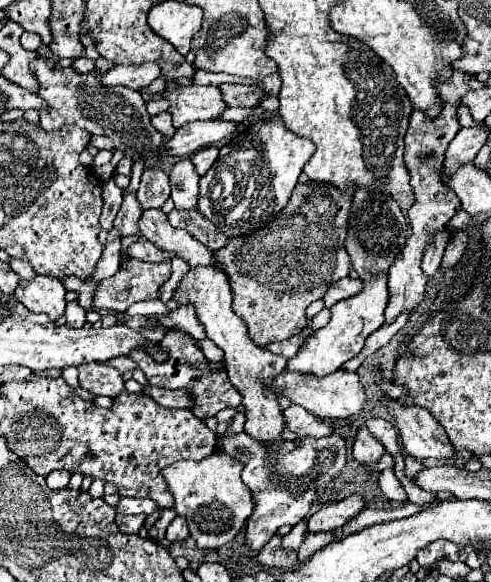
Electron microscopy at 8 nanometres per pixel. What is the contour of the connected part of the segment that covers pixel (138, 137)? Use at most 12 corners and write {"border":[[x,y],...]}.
{"border":[[30,62],[40,126],[108,136],[146,168],[164,138],[138,90]]}

